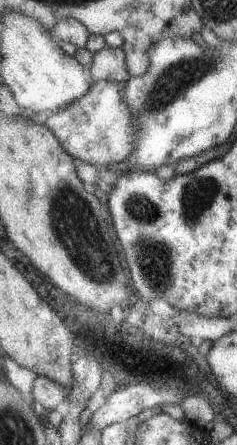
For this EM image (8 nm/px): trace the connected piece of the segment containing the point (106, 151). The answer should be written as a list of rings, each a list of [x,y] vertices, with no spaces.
[[[125,81],[92,82],[85,98],[55,112],[44,125],[58,136],[69,154],[81,161],[93,163],[103,169],[109,164],[126,161],[136,152],[140,140],[140,122],[127,102],[126,86]]]

